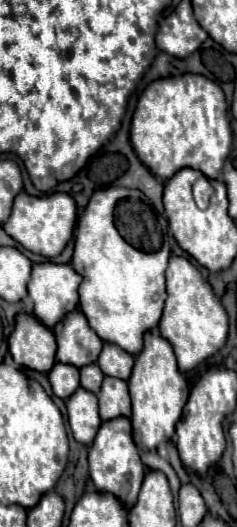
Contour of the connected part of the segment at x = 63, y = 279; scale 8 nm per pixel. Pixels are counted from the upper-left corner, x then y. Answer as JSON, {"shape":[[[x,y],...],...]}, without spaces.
{"shape":[[[33,265],[31,281],[27,283],[29,297],[35,305],[33,315],[37,315],[45,327],[53,329],[61,321],[61,315],[67,315],[73,311],[73,307],[77,307],[79,283],[81,275],[75,273],[71,265]]]}

